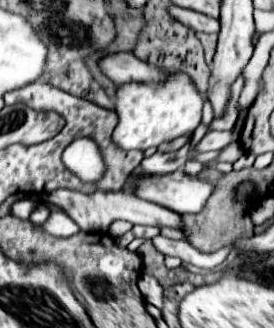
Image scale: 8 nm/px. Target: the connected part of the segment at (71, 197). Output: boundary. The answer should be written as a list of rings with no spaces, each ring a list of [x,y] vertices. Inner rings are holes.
[[[56,190],[54,194],[46,194],[44,196],[46,202],[54,202],[58,206],[64,208],[66,214],[70,214],[76,224],[84,230],[84,232],[108,232],[108,226],[114,222],[114,220],[128,220],[132,224],[148,224],[148,226],[170,226],[170,228],[176,228],[176,230],[184,230],[184,220],[178,212],[172,212],[164,206],[158,206],[154,202],[148,202],[148,200],[138,200],[138,198],[132,198],[132,196],[126,196],[124,192],[120,194],[78,194],[78,192],[70,192],[70,190]]]

